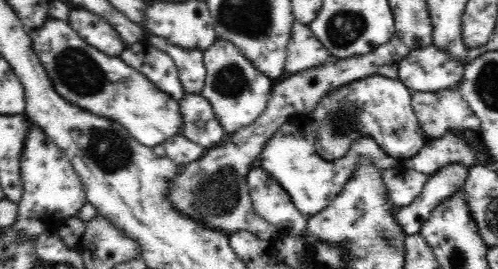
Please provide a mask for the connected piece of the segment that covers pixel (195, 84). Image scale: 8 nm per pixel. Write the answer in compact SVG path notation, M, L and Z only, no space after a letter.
M145 33L144 40L173 58L185 94L200 94L206 80L203 51L177 46L166 38L150 33Z

